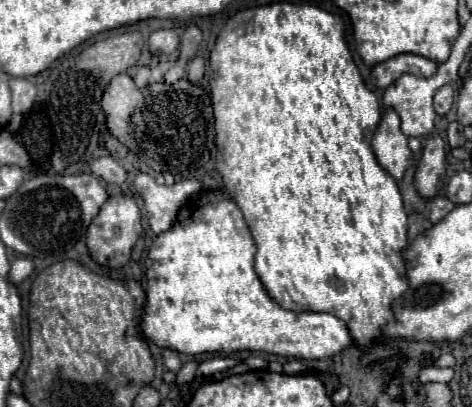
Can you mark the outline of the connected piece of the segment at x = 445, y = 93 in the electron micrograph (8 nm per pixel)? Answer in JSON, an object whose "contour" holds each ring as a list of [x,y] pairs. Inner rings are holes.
{"contour":[[[452,84],[442,86],[442,88],[440,88],[440,90],[434,94],[434,110],[436,110],[440,116],[444,116],[444,114],[446,114],[446,112],[452,108],[454,98],[456,98],[454,86],[452,86]]]}

